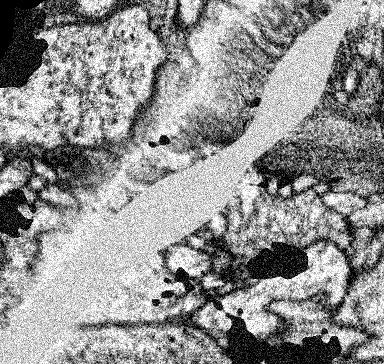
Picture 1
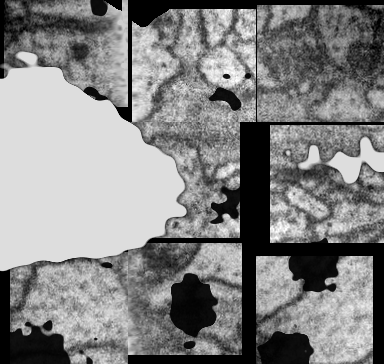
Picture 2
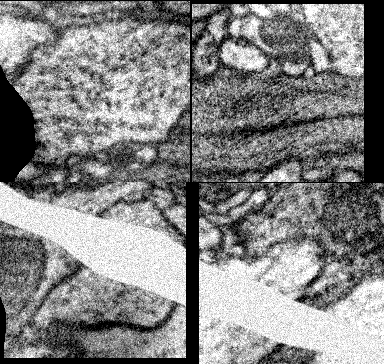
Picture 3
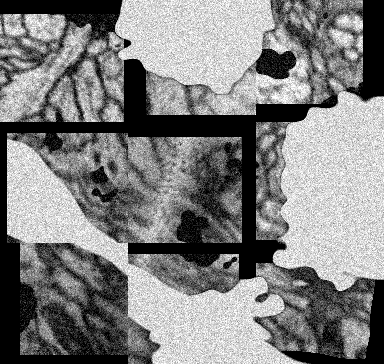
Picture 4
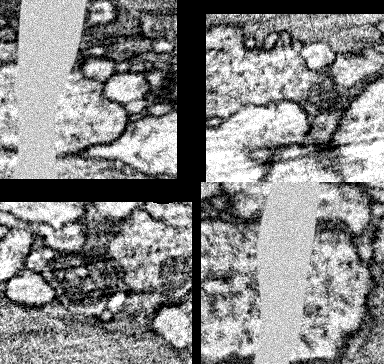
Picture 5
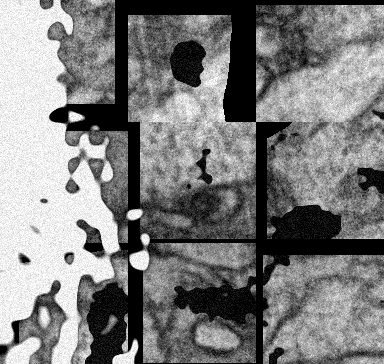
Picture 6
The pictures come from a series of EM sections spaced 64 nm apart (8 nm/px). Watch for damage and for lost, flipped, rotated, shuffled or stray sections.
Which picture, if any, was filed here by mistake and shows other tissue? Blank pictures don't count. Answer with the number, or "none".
4

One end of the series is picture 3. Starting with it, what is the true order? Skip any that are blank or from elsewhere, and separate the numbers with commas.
3, 6, 5, 1, 2

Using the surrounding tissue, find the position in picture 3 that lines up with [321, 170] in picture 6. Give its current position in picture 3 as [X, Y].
[354, 16]

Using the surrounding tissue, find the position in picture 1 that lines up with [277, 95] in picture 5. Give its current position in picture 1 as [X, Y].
[308, 243]

